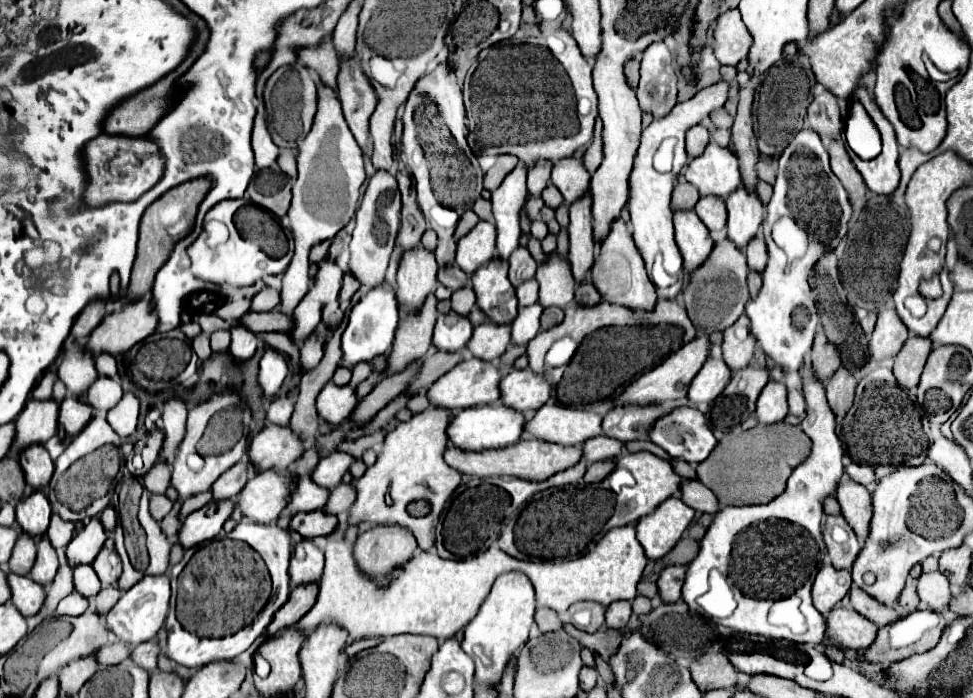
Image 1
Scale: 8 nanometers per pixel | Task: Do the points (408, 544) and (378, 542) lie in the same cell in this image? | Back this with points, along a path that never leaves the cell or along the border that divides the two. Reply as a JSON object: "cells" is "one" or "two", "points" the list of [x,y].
{"cells":"one","points":[[393,538]]}

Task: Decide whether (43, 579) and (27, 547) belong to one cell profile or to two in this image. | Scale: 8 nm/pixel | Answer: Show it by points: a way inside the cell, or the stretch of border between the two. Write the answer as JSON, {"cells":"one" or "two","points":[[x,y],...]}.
{"cells":"two","points":[[29,576],[29,573],[31,572],[31,569],[33,568],[33,565],[35,564],[37,558],[38,537]]}

